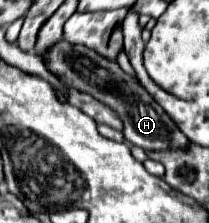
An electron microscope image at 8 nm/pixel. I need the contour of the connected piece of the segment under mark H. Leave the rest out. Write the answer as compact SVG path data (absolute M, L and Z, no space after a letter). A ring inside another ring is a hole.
M61 40L47 52L47 68L63 82L75 86L81 92L91 94L93 98L115 110L125 124L123 136L131 144L143 150L185 148L189 144L189 140L185 140L185 134L181 134L181 130L173 126L173 120L161 110L161 106L157 106L157 102L153 102L153 98L143 90L143 86L129 74L125 74L117 62L105 62L105 58L97 58L93 50L85 50L85 46L69 48L69 42Z

